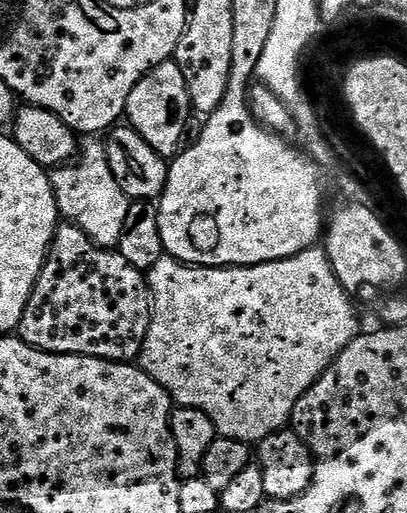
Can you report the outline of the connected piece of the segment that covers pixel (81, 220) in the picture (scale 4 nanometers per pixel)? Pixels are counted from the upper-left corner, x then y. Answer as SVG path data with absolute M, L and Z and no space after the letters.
M100 140L85 141L88 143L85 146L83 143L75 160L69 162L67 166L57 166L51 171L52 191L56 197L56 207L60 210L61 219L82 228L94 244L105 248L116 248L119 247L120 233L126 224L126 212L130 212L132 202L126 196L126 192L122 192L122 184L118 184L114 172L110 172L110 160L105 143L96 141Z

